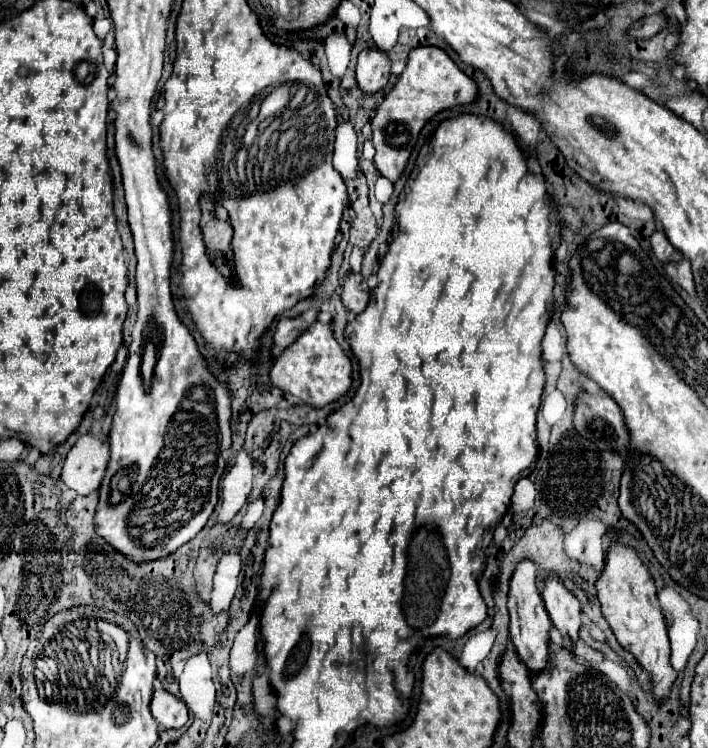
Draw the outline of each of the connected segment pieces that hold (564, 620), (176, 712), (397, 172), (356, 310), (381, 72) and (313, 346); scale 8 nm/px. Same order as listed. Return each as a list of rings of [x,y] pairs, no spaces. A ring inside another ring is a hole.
[[[549,576],[545,580],[543,588],[543,602],[545,610],[553,622],[553,626],[563,636],[563,646],[569,652],[575,652],[575,642],[579,638],[579,626],[581,626],[581,604],[555,576]]]
[[[157,688],[151,700],[151,714],[159,724],[159,732],[181,728],[187,722],[187,706],[165,688]]]
[[[421,46],[409,54],[405,72],[399,76],[393,92],[385,96],[381,106],[371,120],[373,146],[375,146],[375,166],[381,176],[397,182],[407,166],[411,150],[419,138],[421,128],[439,112],[451,110],[455,106],[469,106],[477,100],[477,82],[461,72],[457,64],[437,46]]]
[[[347,274],[343,280],[341,300],[351,314],[361,314],[371,300],[371,288],[367,286],[367,280],[361,274]]]
[[[373,48],[361,50],[361,54],[357,58],[359,88],[367,94],[379,92],[389,80],[389,68],[391,68],[391,60],[387,58],[385,52],[373,50]]]
[[[313,322],[289,348],[285,348],[271,368],[271,382],[287,394],[297,396],[301,402],[323,408],[343,398],[351,388],[351,360],[333,336],[331,326]]]

